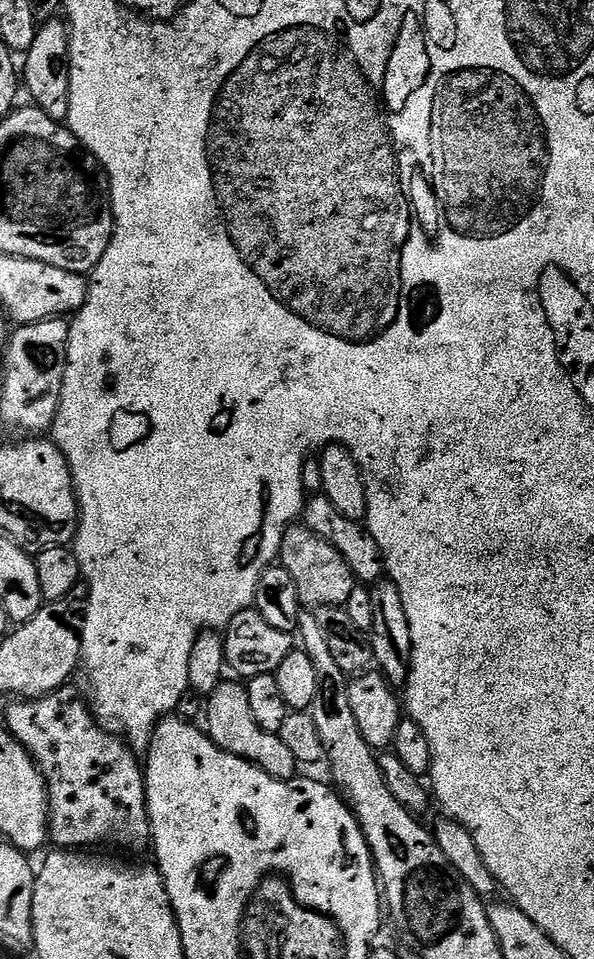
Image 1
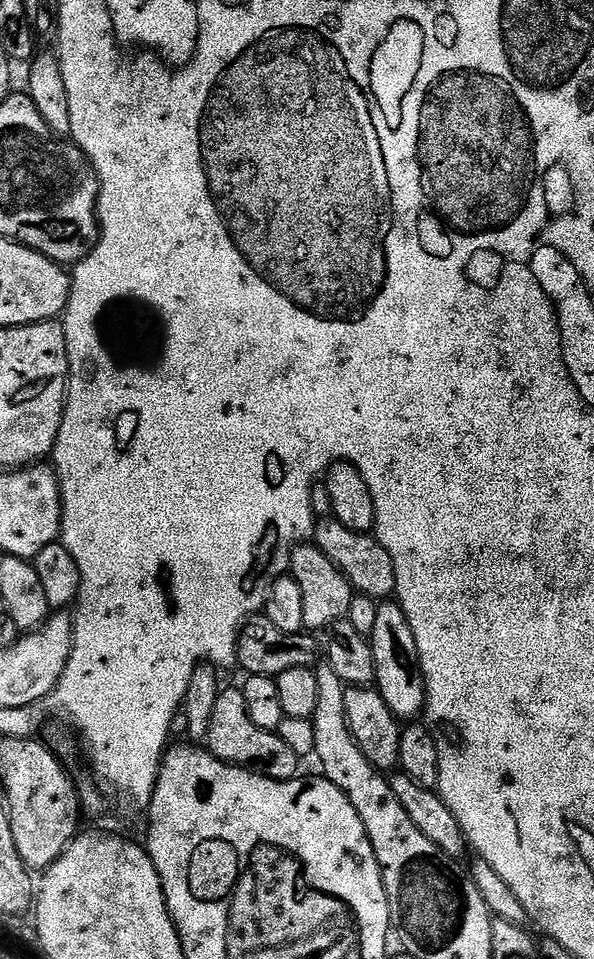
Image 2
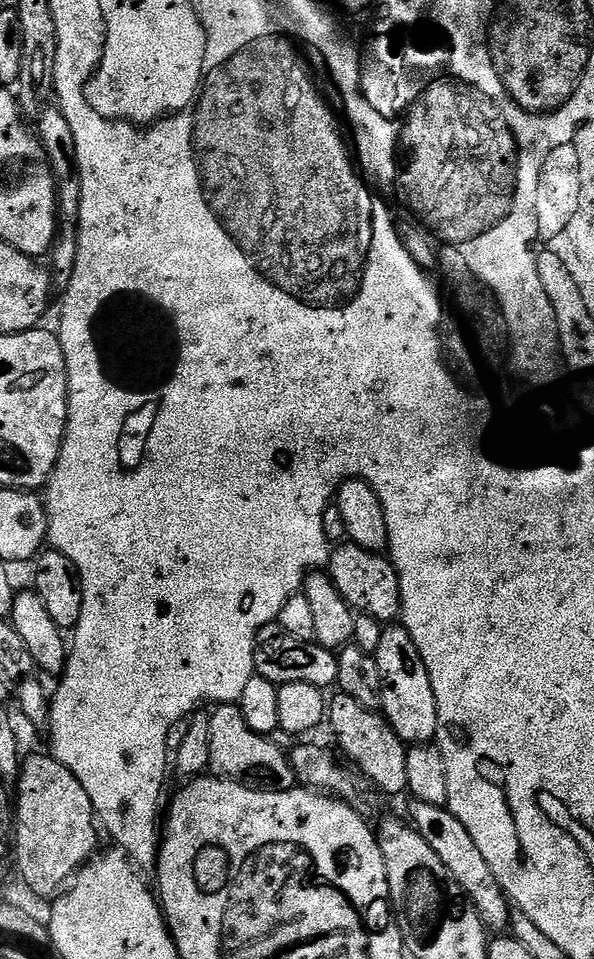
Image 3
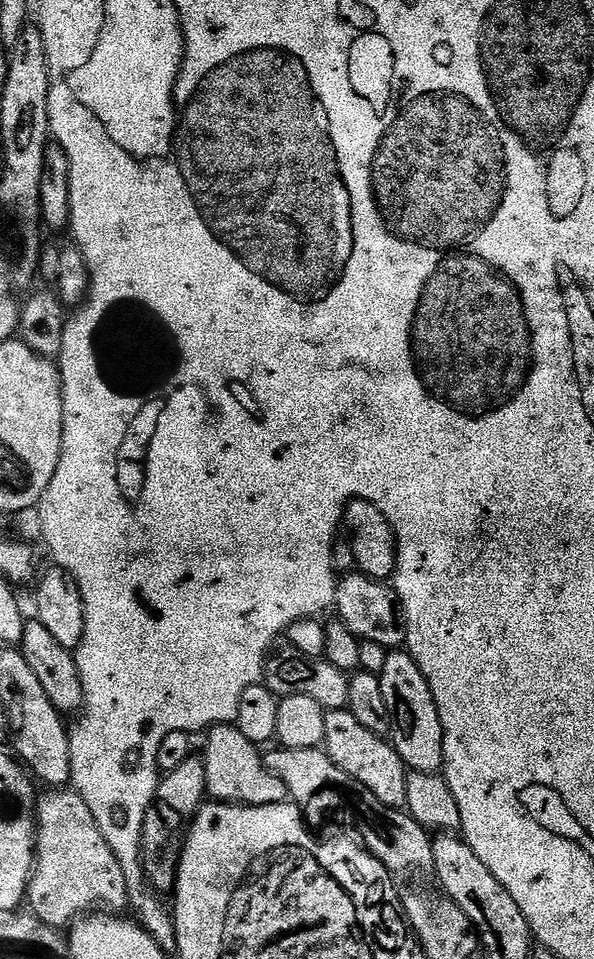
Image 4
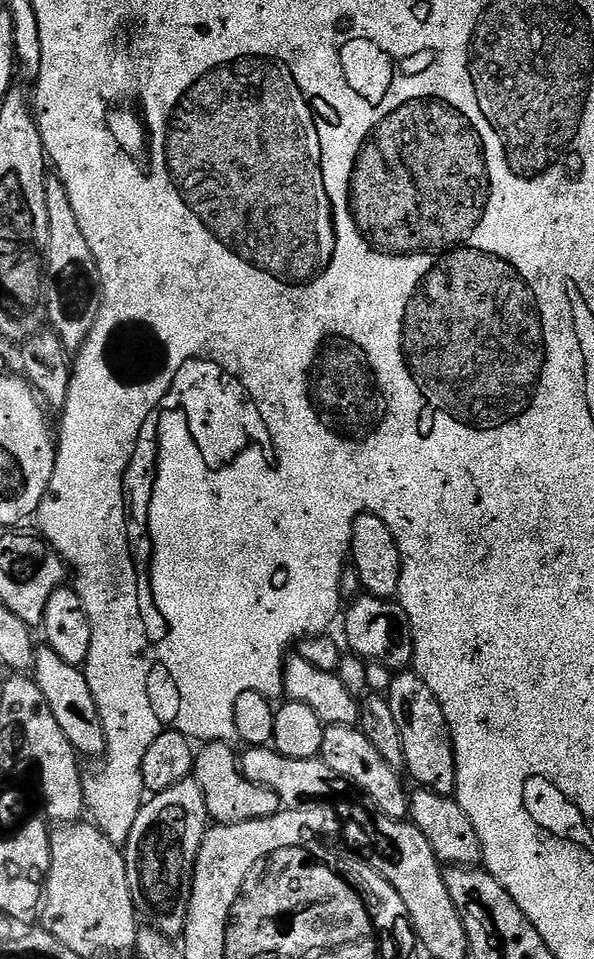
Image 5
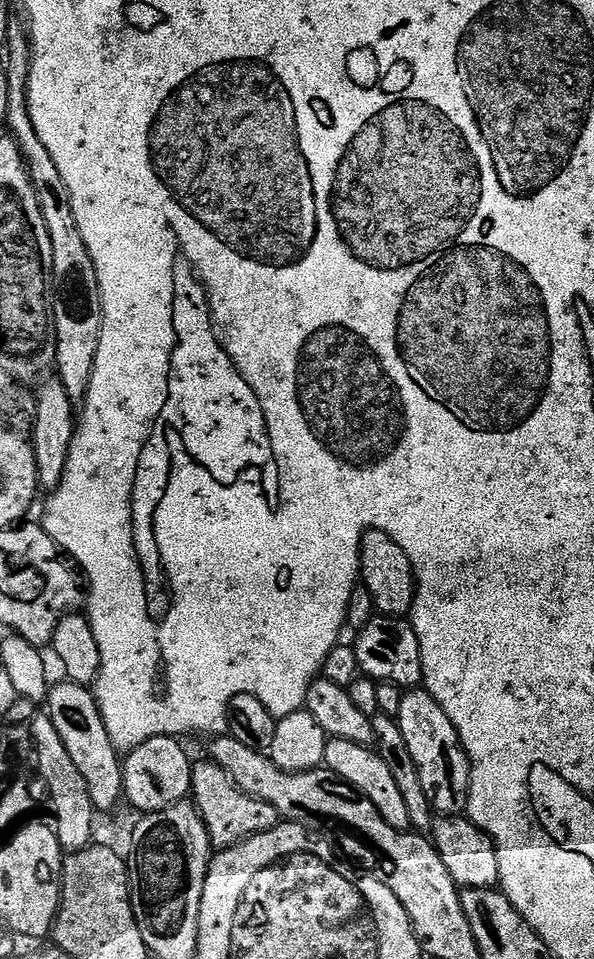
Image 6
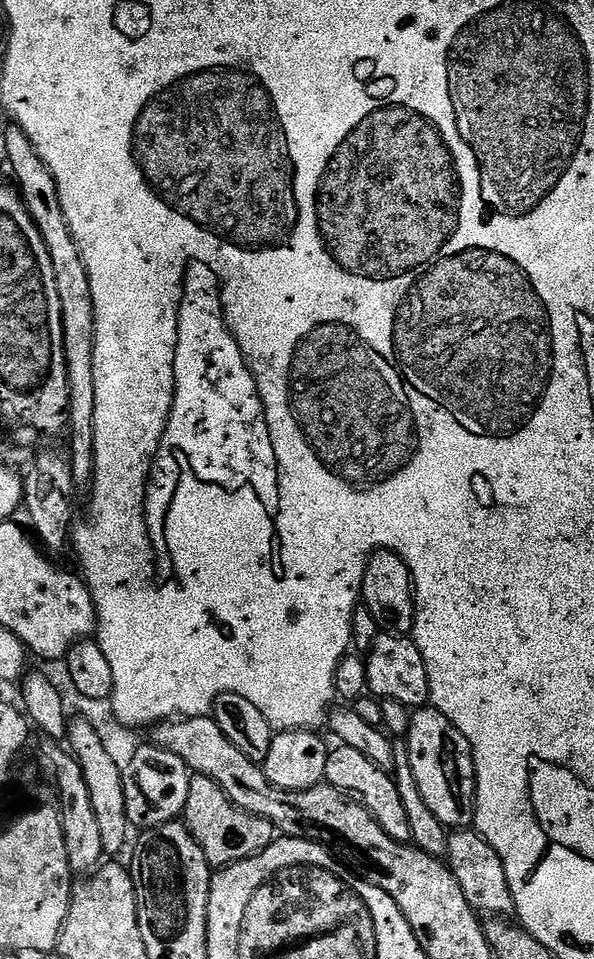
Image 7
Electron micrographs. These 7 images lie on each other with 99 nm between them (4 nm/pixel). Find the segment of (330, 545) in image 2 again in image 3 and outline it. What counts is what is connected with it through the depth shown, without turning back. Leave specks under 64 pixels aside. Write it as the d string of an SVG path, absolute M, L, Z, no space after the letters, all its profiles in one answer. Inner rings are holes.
M345 542L329 555L326 572L352 612L374 618L385 626L401 619L400 583L396 567L387 555L367 552L354 543Z

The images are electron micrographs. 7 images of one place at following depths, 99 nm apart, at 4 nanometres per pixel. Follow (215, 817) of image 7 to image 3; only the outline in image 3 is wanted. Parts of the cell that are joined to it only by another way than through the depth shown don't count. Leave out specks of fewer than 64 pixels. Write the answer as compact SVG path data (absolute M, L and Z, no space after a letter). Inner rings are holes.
M217 704L211 709L208 721L210 722L210 762L208 767L211 775L222 776L226 780L236 780L240 784L247 784L250 788L258 788L262 792L285 792L291 788L297 787L298 781L294 770L292 769L292 761L287 751L283 752L278 745L275 744L275 739L258 734L254 730L250 730L250 726L246 726L246 718L242 718L242 710L236 704Z

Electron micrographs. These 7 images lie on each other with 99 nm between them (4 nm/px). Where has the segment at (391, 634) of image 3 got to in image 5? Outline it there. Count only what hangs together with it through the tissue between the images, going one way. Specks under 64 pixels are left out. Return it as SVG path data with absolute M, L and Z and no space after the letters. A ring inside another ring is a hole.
M400 670L393 675L386 694L390 714L398 721L398 734L402 734L404 768L421 788L428 788L443 796L452 796L456 790L456 759L452 749L452 735L438 706L438 698L414 670Z

